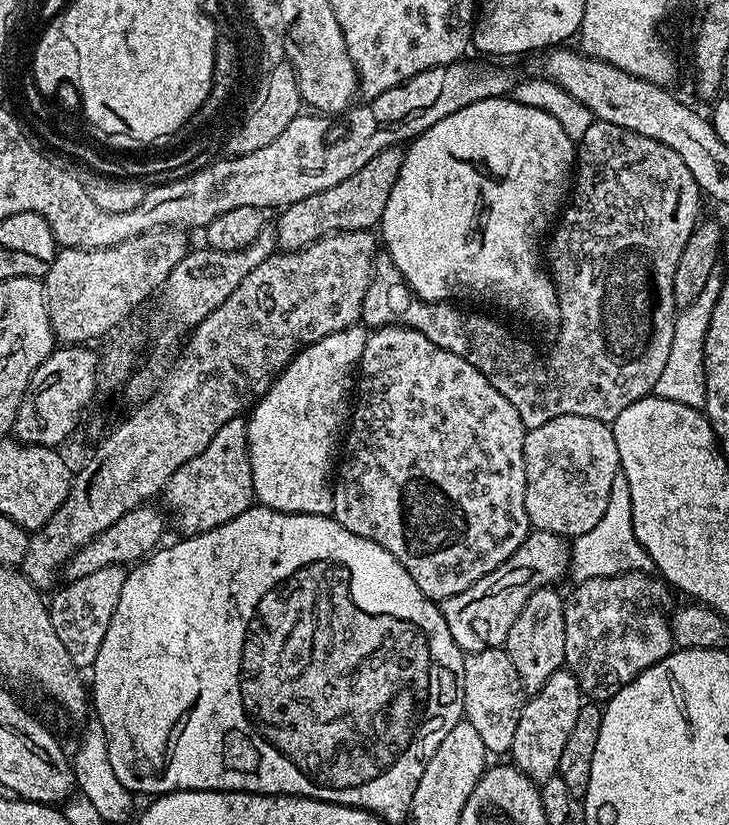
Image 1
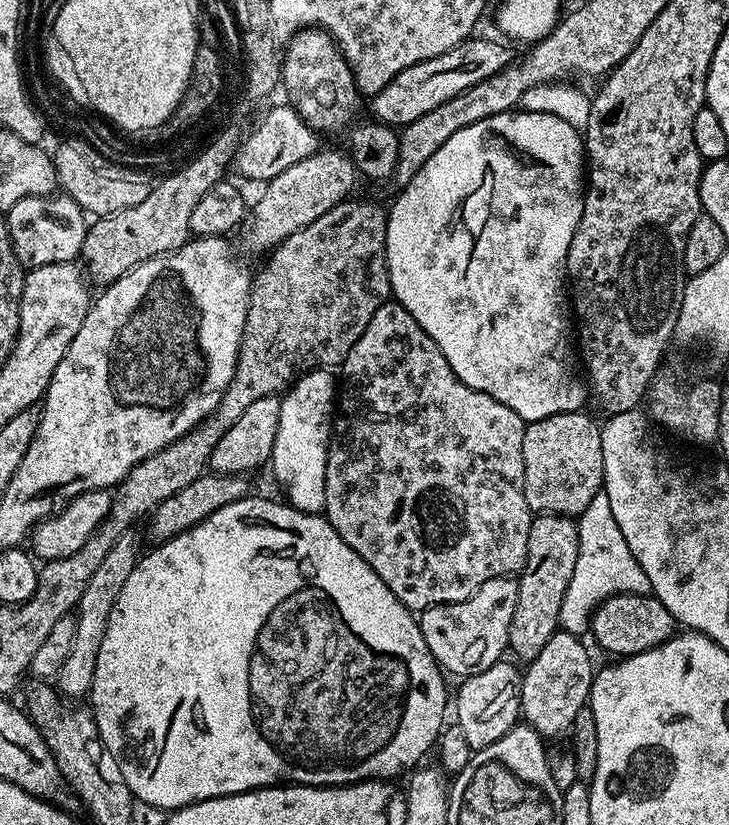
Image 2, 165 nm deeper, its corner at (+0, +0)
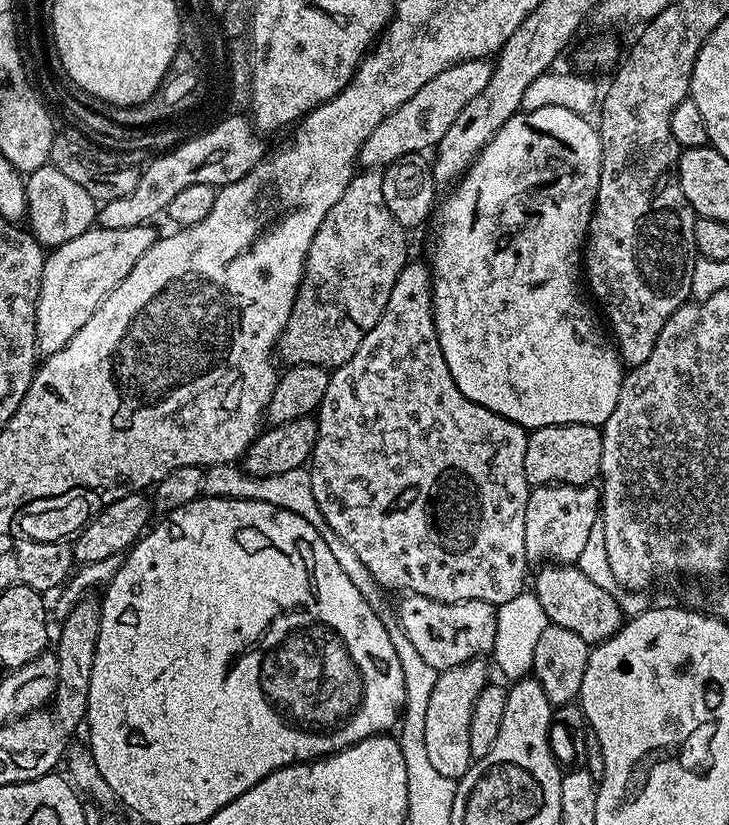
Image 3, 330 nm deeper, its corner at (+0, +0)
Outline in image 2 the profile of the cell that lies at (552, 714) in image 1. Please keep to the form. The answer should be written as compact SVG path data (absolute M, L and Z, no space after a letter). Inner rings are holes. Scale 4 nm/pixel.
M557 630L542 646L542 654L527 665L520 682L520 711L527 727L539 732L541 737L556 736L571 729L578 710L589 703L592 695L594 667L583 639L563 630Z

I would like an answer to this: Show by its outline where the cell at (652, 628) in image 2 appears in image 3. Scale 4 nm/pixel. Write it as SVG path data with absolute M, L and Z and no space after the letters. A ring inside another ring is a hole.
M548 562L541 568L544 569L536 576L534 595L551 623L574 630L574 634L578 634L578 638L585 640L589 646L609 640L620 629L620 604L611 591L590 582L577 566L557 566Z

